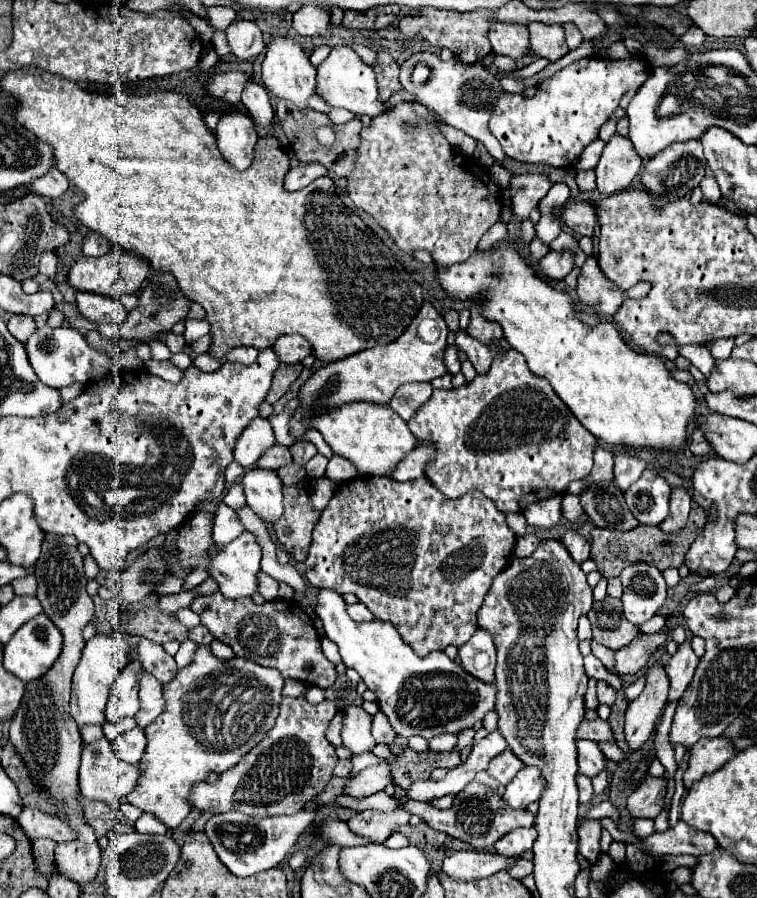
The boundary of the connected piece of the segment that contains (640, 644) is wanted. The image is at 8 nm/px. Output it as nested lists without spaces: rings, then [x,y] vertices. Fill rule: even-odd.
[[[665,626],[663,630],[655,632],[655,634],[647,634],[647,636],[639,636],[635,638],[629,646],[621,648],[615,652],[615,674],[617,676],[625,676],[625,674],[635,674],[639,670],[643,670],[645,666],[649,666],[653,654],[665,644],[665,640],[669,638],[671,630],[669,626]]]

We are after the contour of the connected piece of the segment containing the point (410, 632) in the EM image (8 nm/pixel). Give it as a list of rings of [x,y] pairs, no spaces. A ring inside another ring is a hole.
[[[363,476],[343,482],[321,512],[305,560],[305,576],[315,588],[355,594],[379,620],[391,622],[415,654],[427,656],[451,644],[461,646],[475,634],[477,610],[493,578],[509,564],[513,548],[515,532],[507,526],[505,514],[481,492],[447,498],[427,476],[409,482]]]

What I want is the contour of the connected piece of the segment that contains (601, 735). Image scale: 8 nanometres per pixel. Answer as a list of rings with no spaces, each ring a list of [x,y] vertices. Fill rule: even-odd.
[[[583,718],[581,724],[579,724],[579,728],[577,728],[577,738],[587,738],[587,740],[593,740],[593,742],[599,742],[599,740],[613,742],[611,728],[601,718],[595,718],[595,720],[585,720]]]

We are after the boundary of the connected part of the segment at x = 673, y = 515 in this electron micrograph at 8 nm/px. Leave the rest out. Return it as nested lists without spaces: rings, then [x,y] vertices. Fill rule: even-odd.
[[[673,488],[669,502],[669,516],[659,524],[665,532],[677,532],[685,526],[691,510],[691,496],[687,488]]]

